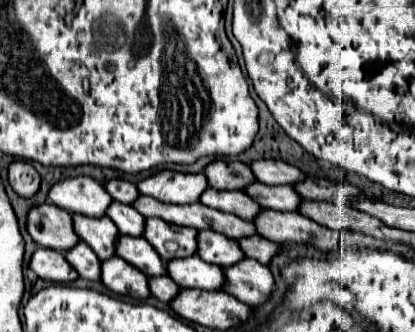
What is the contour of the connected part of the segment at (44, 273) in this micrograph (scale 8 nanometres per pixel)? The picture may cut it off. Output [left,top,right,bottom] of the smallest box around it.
[28,248,78,282]

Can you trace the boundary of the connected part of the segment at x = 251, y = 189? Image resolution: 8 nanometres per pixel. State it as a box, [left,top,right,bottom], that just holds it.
[244,182,300,212]

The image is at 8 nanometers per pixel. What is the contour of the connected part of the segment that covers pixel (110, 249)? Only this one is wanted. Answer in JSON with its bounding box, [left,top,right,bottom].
[72,214,118,260]

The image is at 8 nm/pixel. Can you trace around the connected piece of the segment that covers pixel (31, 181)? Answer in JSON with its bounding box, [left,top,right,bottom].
[8,160,40,198]

